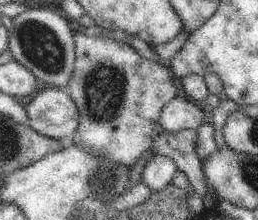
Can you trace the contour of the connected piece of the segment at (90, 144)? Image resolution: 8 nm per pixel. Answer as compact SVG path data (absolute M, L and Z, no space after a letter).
M83 32L73 34L75 41L75 68L67 87L71 98L79 109L80 125L73 133L73 140L78 147L86 151L96 152L115 162L131 168L142 153L153 146L154 140L162 133L163 127L159 122L162 108L176 97L178 89L170 71L163 61L148 60L132 45L124 40L114 40L99 36L86 36Z

